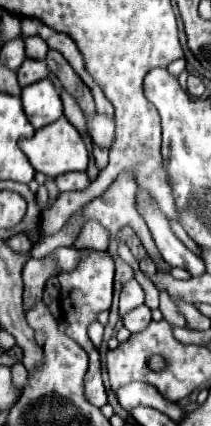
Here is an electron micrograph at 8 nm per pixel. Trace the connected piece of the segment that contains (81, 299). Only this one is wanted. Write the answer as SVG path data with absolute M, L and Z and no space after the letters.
M89 249L89 251L83 253L83 259L79 261L79 265L71 273L65 271L65 273L59 275L59 283L61 283L59 303L61 303L61 311L65 313L65 319L69 323L67 325L67 335L71 339L75 339L89 355L89 371L85 375L85 397L89 399L91 405L103 407L107 403L107 395L105 395L105 387L103 387L103 381L101 381L99 353L97 353L95 345L88 337L87 325L95 321L97 313L111 307L115 270L113 270L113 263L111 263L111 255L95 251L95 249Z

